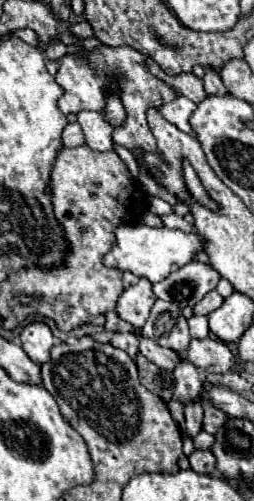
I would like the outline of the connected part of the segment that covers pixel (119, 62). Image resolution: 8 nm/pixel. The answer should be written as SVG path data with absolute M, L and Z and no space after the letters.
M101 44L95 50L87 52L87 58L77 58L73 54L65 54L61 58L61 68L55 76L57 84L61 84L61 88L65 90L65 94L59 100L59 108L61 112L69 114L77 114L81 110L95 110L95 112L105 112L105 98L111 92L117 92L121 98L121 104L127 112L123 126L115 126L113 130L113 142L125 148L143 148L145 152L157 152L157 144L155 138L147 126L147 110L149 108L161 108L165 102L173 100L175 96L179 96L179 92L169 86L167 82L163 82L161 78L153 76L149 72L149 68L145 66L147 56L133 50L131 46L107 46Z

